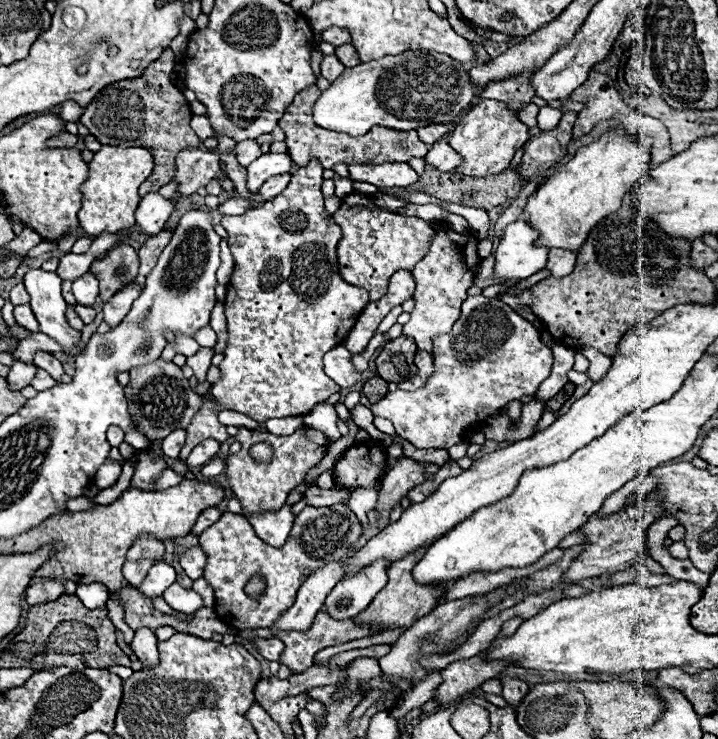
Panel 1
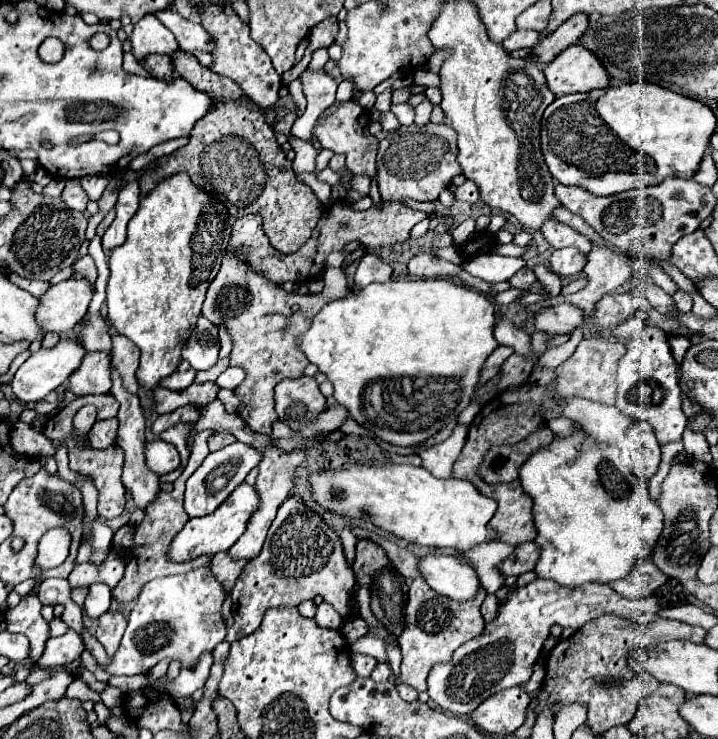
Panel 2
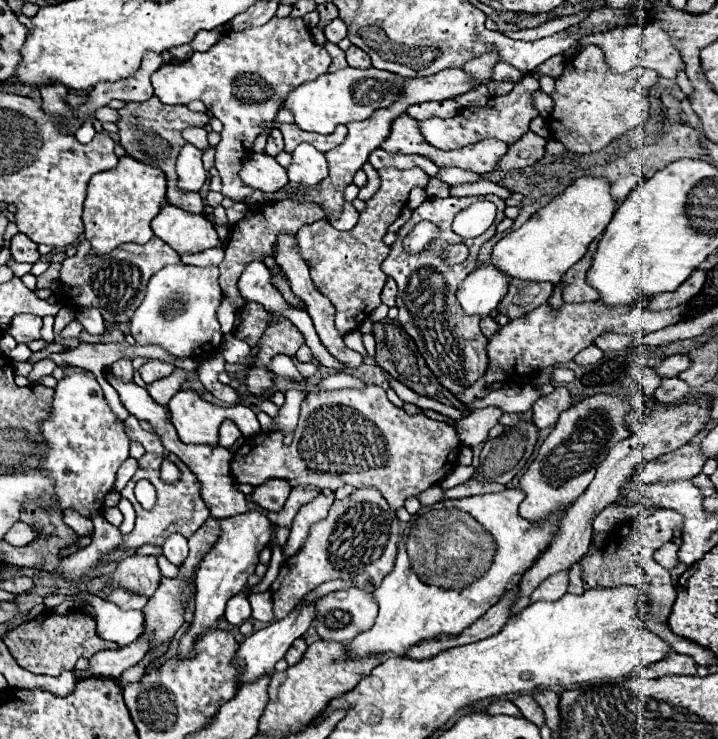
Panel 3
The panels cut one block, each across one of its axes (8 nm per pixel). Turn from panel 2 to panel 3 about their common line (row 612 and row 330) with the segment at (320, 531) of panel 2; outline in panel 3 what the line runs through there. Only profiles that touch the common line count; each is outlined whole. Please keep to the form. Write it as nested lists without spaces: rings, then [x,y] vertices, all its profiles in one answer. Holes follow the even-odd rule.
[[[386,168],[378,170],[382,186],[380,190],[366,200],[366,208],[360,212],[358,224],[348,232],[338,232],[324,220],[308,224],[296,232],[296,240],[300,246],[300,254],[310,266],[310,276],[314,286],[330,298],[336,308],[336,328],[340,334],[348,334],[356,330],[364,320],[354,320],[358,316],[370,316],[372,310],[380,304],[380,292],[386,284],[386,276],[380,270],[384,258],[390,252],[390,246],[382,242],[382,236],[388,232],[388,226],[400,216],[406,206],[408,194],[414,186],[426,188],[430,176],[420,168],[396,170]],[[248,302],[236,312],[234,336],[238,340],[248,342],[250,346],[256,346],[268,324],[270,324],[270,314],[262,308],[262,304]]]

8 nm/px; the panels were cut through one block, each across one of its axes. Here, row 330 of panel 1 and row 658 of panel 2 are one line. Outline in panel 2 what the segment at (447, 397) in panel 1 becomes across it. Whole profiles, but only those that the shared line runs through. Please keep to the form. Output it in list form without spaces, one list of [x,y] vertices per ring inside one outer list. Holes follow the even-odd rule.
[[[532,580],[528,586],[516,588],[512,594],[508,594],[504,604],[498,608],[498,616],[484,626],[484,632],[478,638],[462,644],[448,662],[436,664],[430,670],[428,694],[436,704],[454,716],[468,716],[488,696],[510,686],[522,686],[530,680],[534,662],[538,660],[538,654],[554,624],[580,630],[586,622],[612,612],[638,624],[648,624],[658,618],[658,608],[660,606],[654,596],[626,600],[608,584],[592,582],[588,586],[580,586],[580,590],[572,590],[552,580]]]

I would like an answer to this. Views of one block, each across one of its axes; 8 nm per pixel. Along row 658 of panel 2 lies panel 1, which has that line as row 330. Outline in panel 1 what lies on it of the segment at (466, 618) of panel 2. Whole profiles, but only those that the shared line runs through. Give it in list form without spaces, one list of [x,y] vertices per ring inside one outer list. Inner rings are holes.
[[[442,224],[440,228],[436,228],[430,252],[412,270],[416,280],[416,292],[414,292],[416,306],[410,312],[412,318],[408,324],[404,324],[402,334],[410,336],[420,350],[432,352],[432,338],[440,332],[448,332],[448,328],[452,328],[452,324],[458,320],[460,304],[468,296],[466,290],[474,284],[476,272],[482,262],[476,246],[478,240],[474,236],[458,234],[448,224]]]

